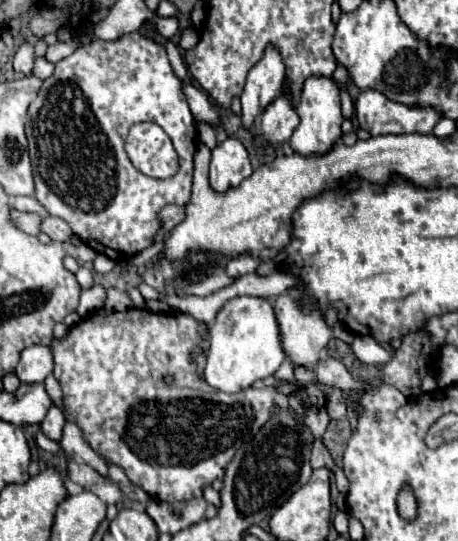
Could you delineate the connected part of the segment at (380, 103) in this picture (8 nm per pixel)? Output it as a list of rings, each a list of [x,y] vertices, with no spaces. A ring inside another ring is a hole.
[[[364,90],[356,100],[356,118],[360,122],[360,128],[370,132],[370,136],[410,134],[410,132],[430,134],[436,122],[442,118],[442,114],[438,110],[432,110],[432,106],[400,106],[400,102],[390,102],[378,90]]]

